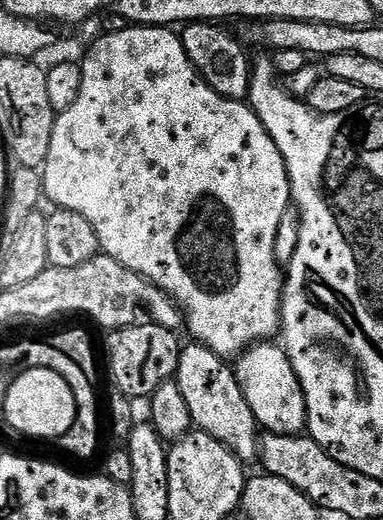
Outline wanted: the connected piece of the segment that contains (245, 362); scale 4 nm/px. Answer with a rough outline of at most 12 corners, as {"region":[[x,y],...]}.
{"region":[[262,341],[237,380],[270,435],[299,435],[309,413],[284,346]]}

